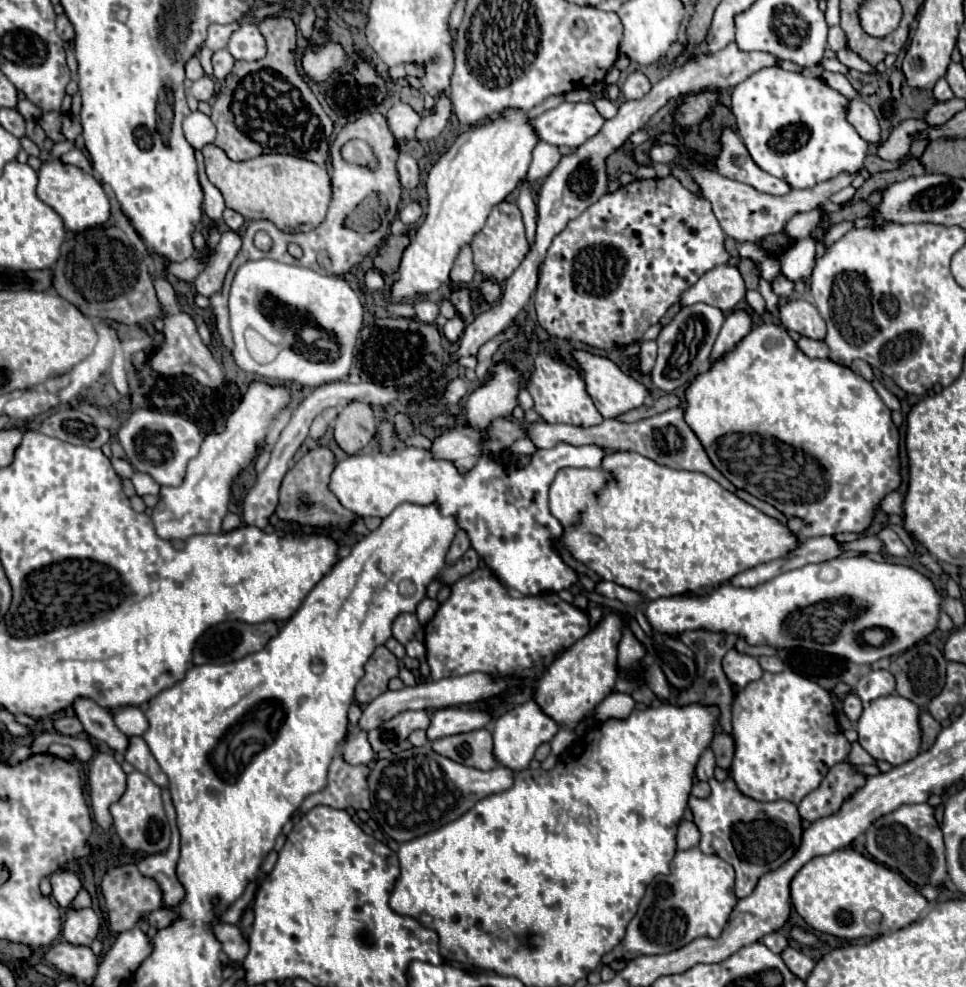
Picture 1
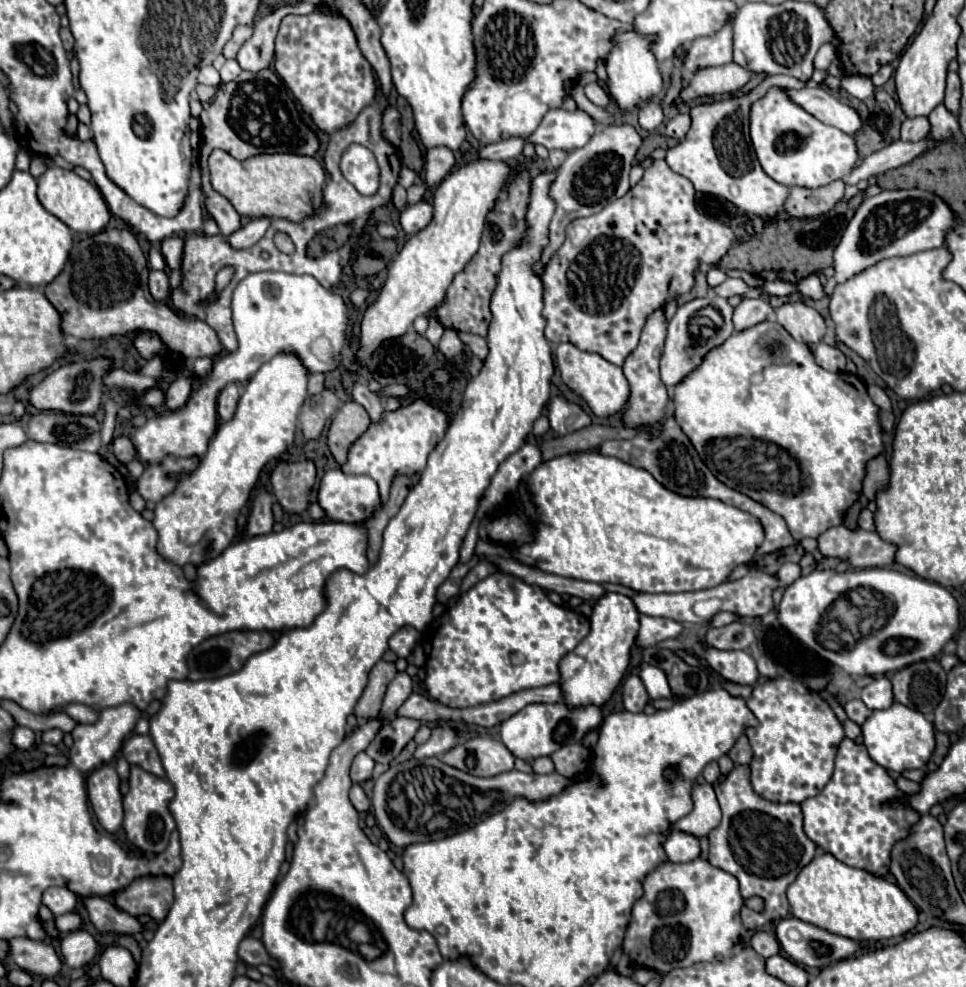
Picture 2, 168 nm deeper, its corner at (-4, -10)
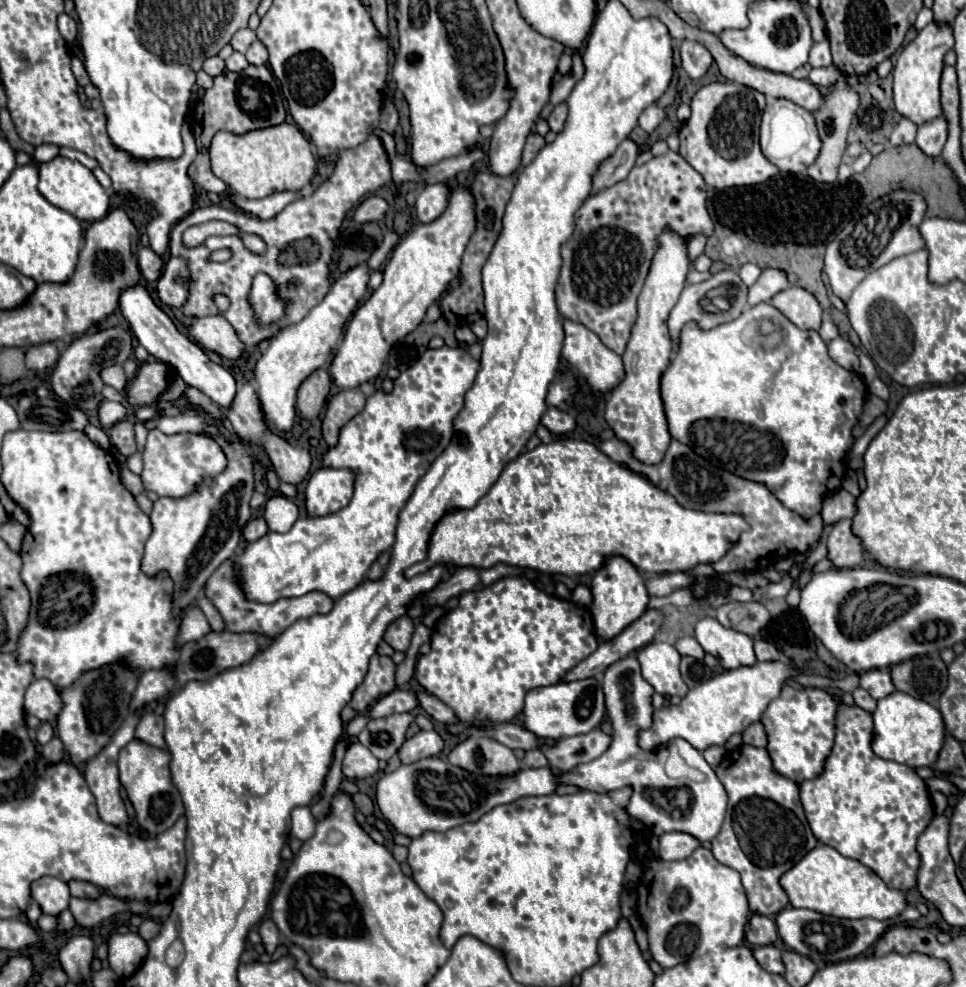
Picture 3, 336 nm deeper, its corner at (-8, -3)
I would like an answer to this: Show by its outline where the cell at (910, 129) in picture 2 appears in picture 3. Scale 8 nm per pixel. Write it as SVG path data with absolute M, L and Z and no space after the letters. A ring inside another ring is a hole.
M902 118L902 120L896 124L896 128L894 128L892 136L890 136L890 144L892 144L892 146L900 146L900 144L914 144L916 130L918 130L916 124L912 124L910 120Z

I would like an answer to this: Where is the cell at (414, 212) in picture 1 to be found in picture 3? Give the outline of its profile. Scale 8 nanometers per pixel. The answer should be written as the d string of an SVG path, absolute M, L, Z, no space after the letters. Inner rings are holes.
M426 184L416 196L416 216L420 222L436 220L448 206L450 188L446 184Z

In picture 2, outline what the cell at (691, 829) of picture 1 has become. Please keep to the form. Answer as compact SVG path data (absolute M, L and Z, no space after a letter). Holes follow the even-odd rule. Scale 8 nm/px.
M672 831L664 843L664 851L668 861L672 863L686 863L696 859L702 853L698 837L684 831Z

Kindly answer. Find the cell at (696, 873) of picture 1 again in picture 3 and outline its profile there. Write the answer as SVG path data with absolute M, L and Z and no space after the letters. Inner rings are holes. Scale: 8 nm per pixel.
M698 846L692 856L678 862L650 858L644 864L636 894L638 914L648 932L650 954L662 968L672 968L706 952L718 952L724 946L738 946L744 940L750 908L740 884L740 874L720 864L704 846ZM644 890L648 894L646 900Z

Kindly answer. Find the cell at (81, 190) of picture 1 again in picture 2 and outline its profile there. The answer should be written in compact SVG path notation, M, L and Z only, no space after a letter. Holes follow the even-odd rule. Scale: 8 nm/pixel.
M50 167L38 177L38 199L46 211L50 211L54 217L58 217L62 223L66 223L76 233L88 233L96 235L98 231L106 229L110 221L108 205L98 191L98 187L82 177L78 177L74 171L66 171L60 167Z

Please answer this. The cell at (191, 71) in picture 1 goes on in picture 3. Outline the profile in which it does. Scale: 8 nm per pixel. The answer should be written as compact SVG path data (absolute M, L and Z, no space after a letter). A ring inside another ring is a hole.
M212 56L212 58L206 58L204 60L204 72L210 74L210 76L218 76L224 72L224 60L218 58L218 56Z

